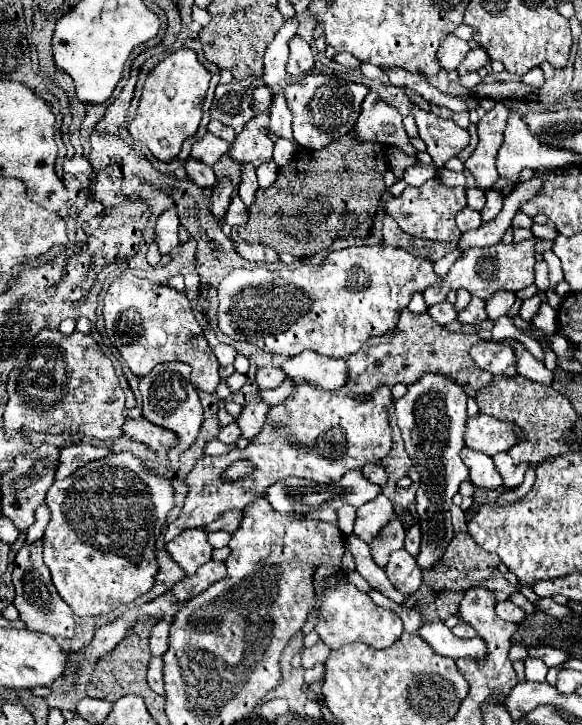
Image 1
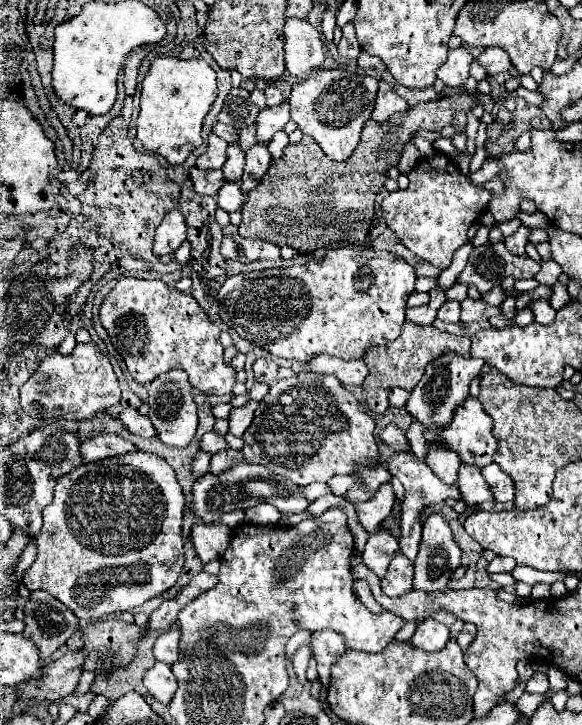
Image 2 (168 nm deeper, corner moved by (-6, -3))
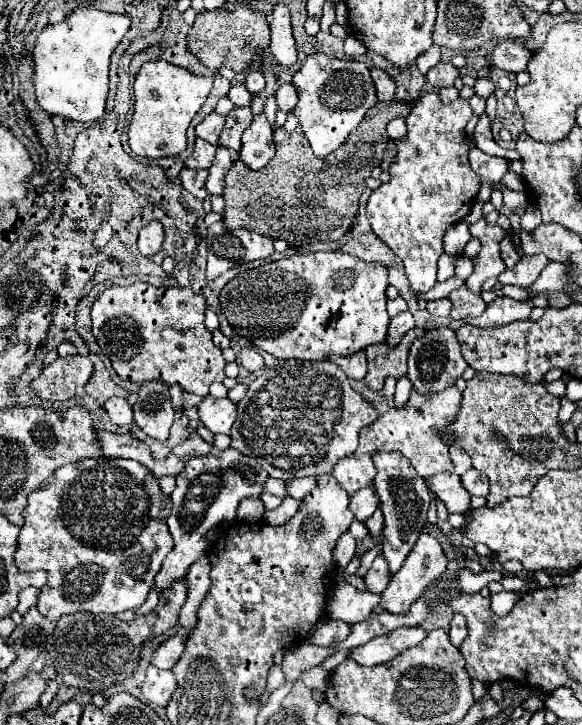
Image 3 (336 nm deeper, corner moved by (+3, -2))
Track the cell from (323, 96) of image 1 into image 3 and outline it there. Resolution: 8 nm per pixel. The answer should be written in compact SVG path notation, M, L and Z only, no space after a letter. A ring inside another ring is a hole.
M323 53L309 55L303 67L293 75L293 85L299 95L293 113L317 157L327 157L339 149L349 133L361 123L365 113L377 103L369 69L361 61L341 61Z

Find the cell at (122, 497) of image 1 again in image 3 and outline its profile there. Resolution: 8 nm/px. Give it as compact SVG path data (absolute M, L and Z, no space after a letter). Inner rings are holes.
M81 459L59 467L41 489L29 495L29 505L23 511L25 525L21 527L15 563L21 571L47 571L47 583L41 587L37 607L57 621L69 613L119 613L139 607L153 589L153 577L161 571L161 561L173 549L169 537L167 517L171 513L171 499L163 495L159 479L133 459Z

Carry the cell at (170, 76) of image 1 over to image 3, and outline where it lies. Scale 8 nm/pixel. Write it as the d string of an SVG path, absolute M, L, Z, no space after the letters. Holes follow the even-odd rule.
M163 59L147 61L135 79L135 109L129 125L129 145L139 157L159 159L169 155L179 155L187 149L187 127L195 113L205 103L213 87L211 77L201 77L185 67L167 63Z

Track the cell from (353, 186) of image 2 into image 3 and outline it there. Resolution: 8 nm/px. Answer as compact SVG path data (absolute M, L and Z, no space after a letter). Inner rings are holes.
M401 101L375 103L373 109L369 109L365 119L361 121L361 125L357 125L357 129L349 135L349 141L345 141L345 145L341 145L337 151L333 151L329 157L323 159L313 155L309 141L303 137L301 127L297 127L293 133L287 133L285 129L277 129L273 137L277 155L263 169L251 171L241 159L237 159L235 165L229 169L225 177L225 195L223 195L225 227L229 227L231 231L233 229L257 231L271 239L283 239L291 247L307 247L315 241L339 241L351 229L351 223L357 217L359 197L365 189L365 179L369 179L373 167L379 167L383 161L383 155L391 141L387 135L389 121L395 117L403 117L403 119L409 117L409 109L411 105Z

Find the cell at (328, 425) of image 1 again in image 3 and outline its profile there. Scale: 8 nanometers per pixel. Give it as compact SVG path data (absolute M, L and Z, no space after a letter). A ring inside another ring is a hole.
M285 361L263 371L251 385L247 395L237 405L237 421L231 429L231 447L261 463L271 477L295 479L305 475L331 473L333 465L359 445L359 429L377 421L377 411L351 389L349 379L337 365L329 361Z

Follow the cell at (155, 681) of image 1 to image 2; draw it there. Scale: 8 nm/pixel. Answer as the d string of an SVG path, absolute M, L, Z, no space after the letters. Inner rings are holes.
M156 662L146 674L144 674L144 686L150 696L154 696L158 702L168 704L178 688L178 682L170 670L168 664Z

